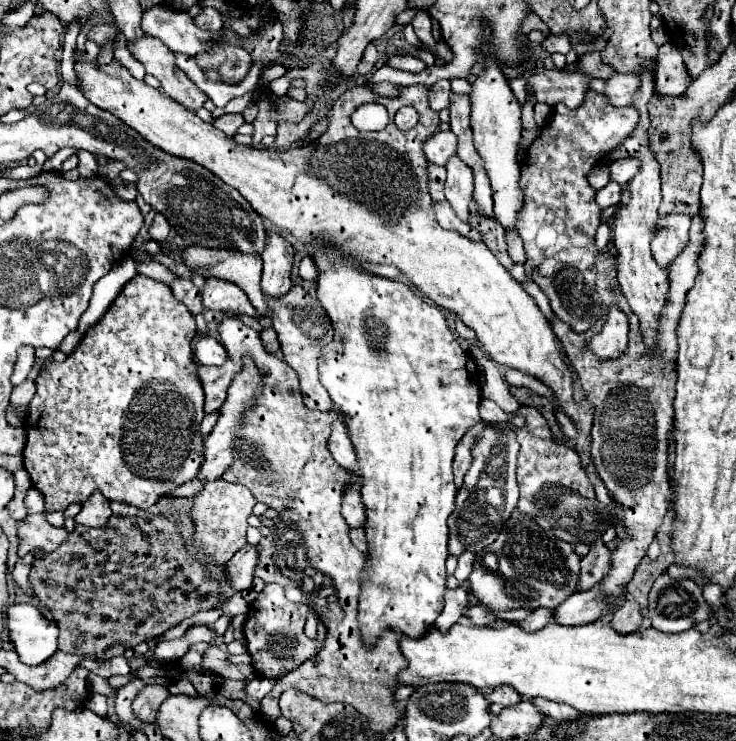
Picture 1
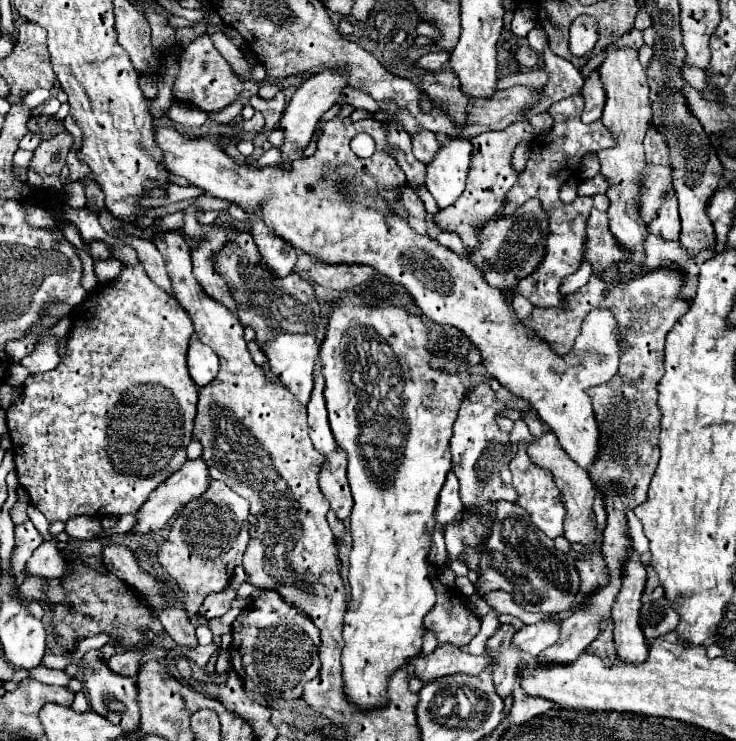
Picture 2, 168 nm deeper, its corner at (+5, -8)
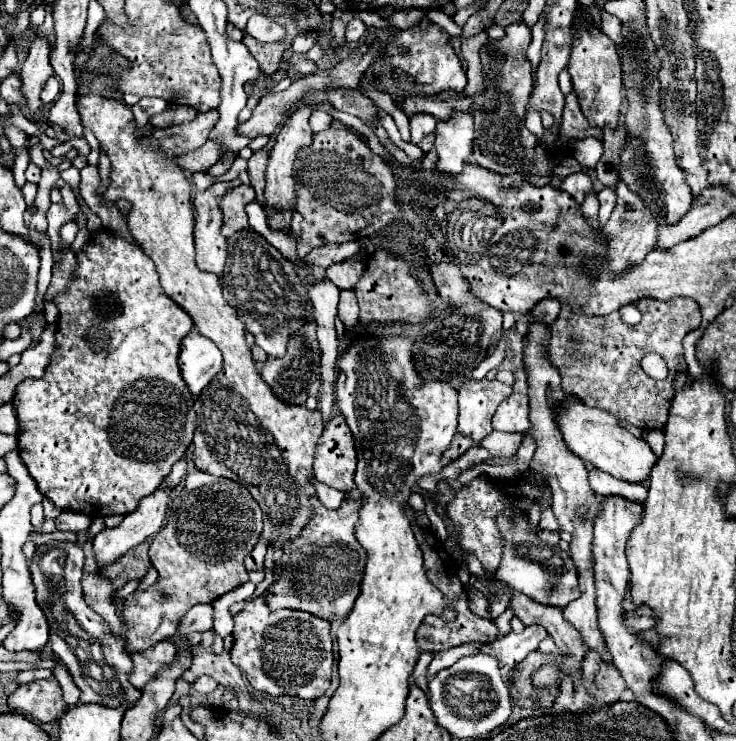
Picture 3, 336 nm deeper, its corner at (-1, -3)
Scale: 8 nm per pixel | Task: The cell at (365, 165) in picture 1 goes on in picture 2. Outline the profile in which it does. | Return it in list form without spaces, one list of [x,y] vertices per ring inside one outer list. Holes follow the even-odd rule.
[[[349,117],[345,119],[331,119],[323,127],[323,135],[317,141],[317,151],[311,157],[303,157],[293,163],[291,171],[285,171],[277,165],[265,167],[265,169],[253,169],[247,163],[245,165],[235,165],[227,153],[213,141],[201,137],[201,139],[187,139],[181,133],[177,133],[171,127],[159,127],[155,131],[157,145],[161,147],[165,159],[165,167],[169,173],[185,177],[193,185],[205,189],[209,195],[231,201],[245,209],[247,213],[255,213],[257,207],[261,205],[261,215],[263,221],[285,241],[289,241],[297,251],[307,253],[315,257],[321,263],[365,263],[371,265],[377,273],[385,275],[387,279],[403,285],[419,305],[419,309],[433,319],[439,325],[453,325],[461,329],[471,343],[481,351],[483,355],[483,365],[495,377],[503,387],[513,391],[517,397],[527,399],[537,415],[541,417],[543,423],[549,425],[549,429],[557,435],[557,441],[561,449],[583,469],[589,469],[593,465],[597,453],[599,453],[599,427],[595,421],[595,413],[591,407],[591,401],[585,393],[587,387],[591,385],[601,385],[609,381],[619,367],[619,349],[621,341],[617,337],[617,321],[611,311],[607,309],[593,309],[585,321],[583,321],[583,331],[577,337],[577,345],[567,357],[555,355],[545,343],[541,345],[541,339],[533,337],[529,329],[525,329],[517,319],[511,303],[503,297],[503,293],[483,279],[481,271],[467,259],[461,259],[457,253],[451,249],[439,245],[435,239],[417,235],[409,223],[397,215],[393,215],[393,207],[399,203],[397,193],[399,187],[407,183],[405,173],[397,165],[393,157],[387,155],[387,129],[379,121],[363,119],[363,121],[351,121]],[[357,133],[367,133],[373,137],[377,143],[375,153],[369,159],[357,157],[349,141]]]

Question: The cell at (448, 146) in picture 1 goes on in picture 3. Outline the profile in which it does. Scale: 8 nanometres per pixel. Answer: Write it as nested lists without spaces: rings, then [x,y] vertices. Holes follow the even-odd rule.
[[[415,116],[415,120],[411,120],[411,142],[419,144],[423,142],[425,136],[429,136],[431,132],[435,132],[435,120],[431,120],[431,116]]]

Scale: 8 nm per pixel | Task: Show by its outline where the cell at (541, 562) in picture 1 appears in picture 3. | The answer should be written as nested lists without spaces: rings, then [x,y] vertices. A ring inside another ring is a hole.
[[[517,506],[503,508],[503,512],[497,514],[499,532],[503,534],[503,560],[499,568],[495,570],[497,580],[505,582],[517,592],[527,594],[539,604],[545,606],[557,606],[565,608],[569,602],[579,598],[579,586],[577,586],[577,568],[567,552],[563,552],[559,546],[551,546],[547,542],[541,542],[537,538],[537,528],[531,528],[527,512],[519,510]]]

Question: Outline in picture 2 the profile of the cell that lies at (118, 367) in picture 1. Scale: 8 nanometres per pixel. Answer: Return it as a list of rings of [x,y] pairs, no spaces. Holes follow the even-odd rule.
[[[123,265],[121,273],[97,287],[81,305],[77,305],[75,311],[69,313],[71,319],[71,331],[67,337],[67,351],[61,363],[45,373],[29,375],[23,383],[21,397],[7,409],[7,427],[13,441],[13,453],[15,453],[15,465],[17,465],[17,477],[19,483],[27,489],[31,503],[49,519],[49,521],[67,521],[77,515],[89,515],[89,517],[119,517],[127,513],[137,513],[139,507],[147,501],[151,491],[157,489],[171,473],[175,473],[185,461],[185,449],[191,443],[193,433],[193,419],[197,409],[197,387],[187,371],[187,347],[193,335],[193,323],[191,317],[181,309],[181,305],[167,295],[161,287],[157,287],[149,275],[145,273],[143,265]]]

